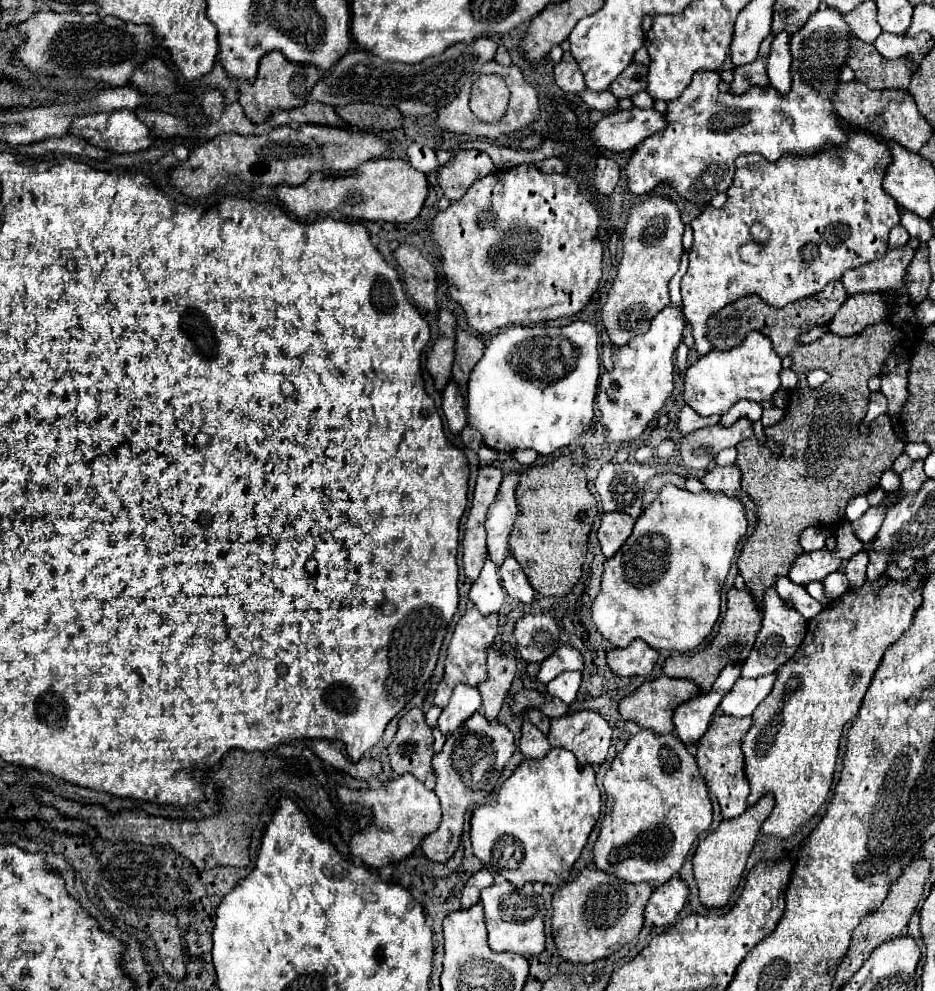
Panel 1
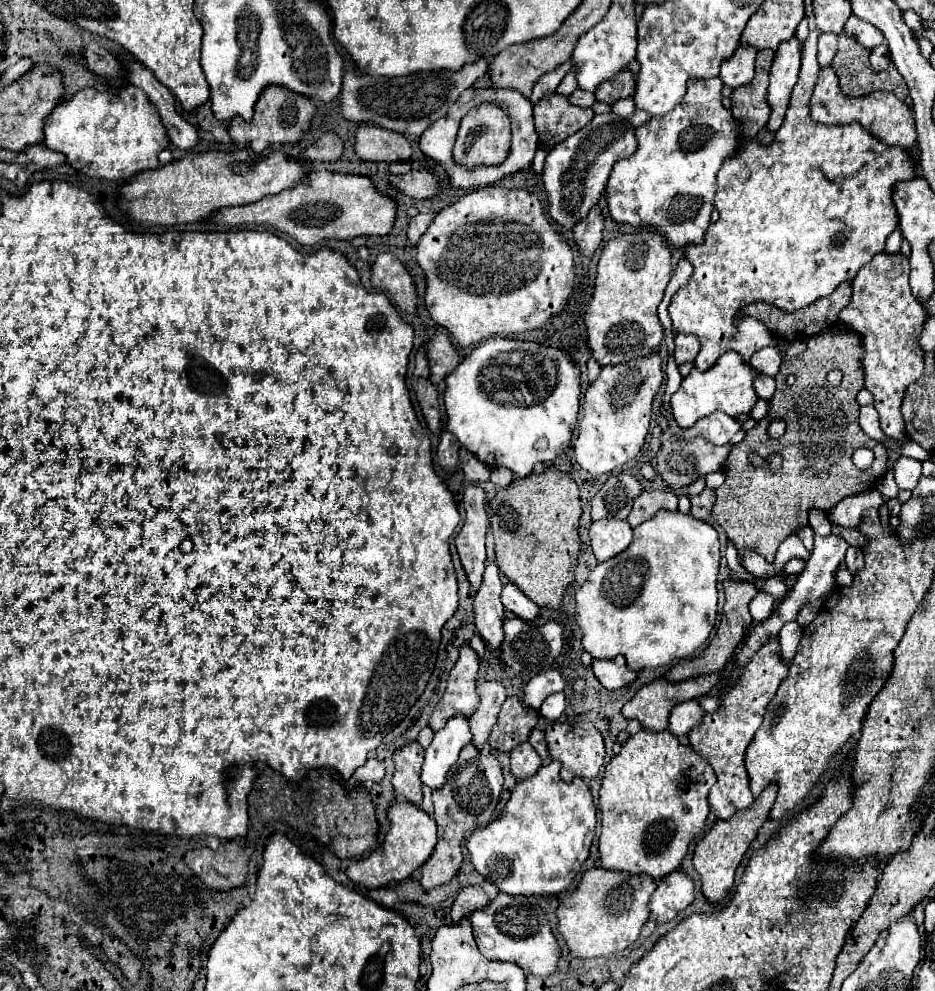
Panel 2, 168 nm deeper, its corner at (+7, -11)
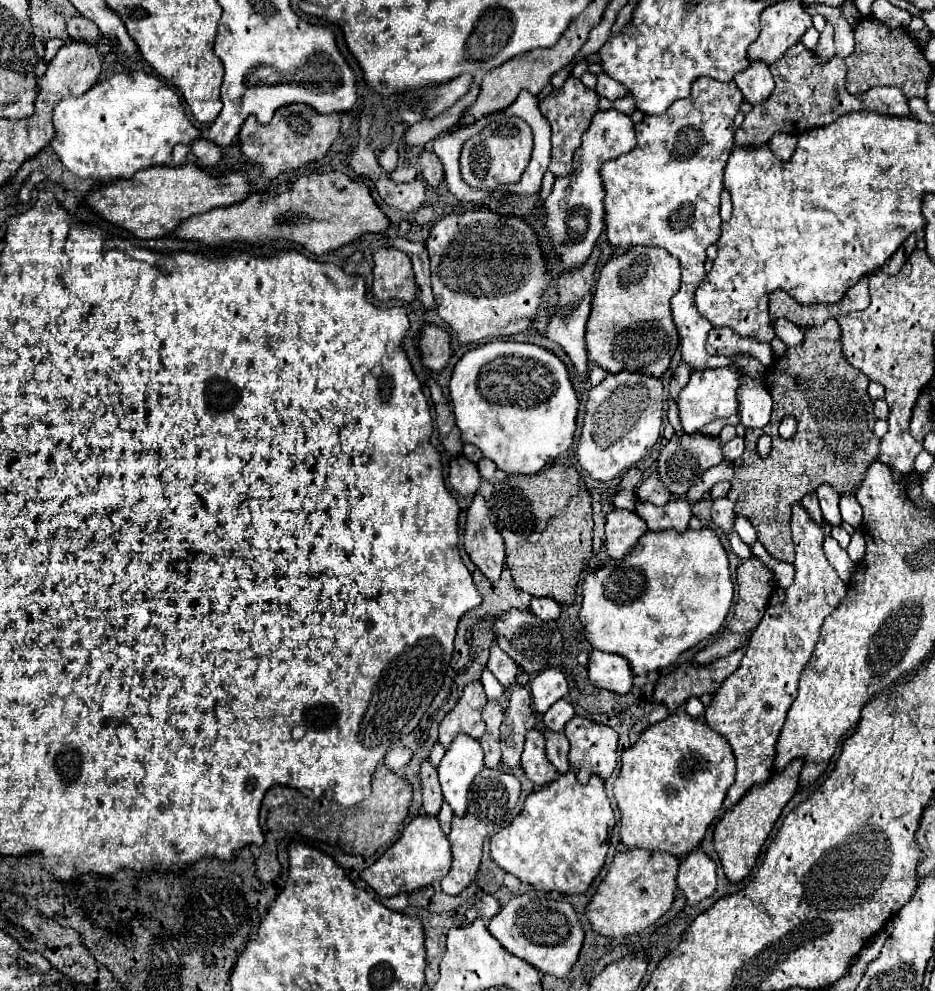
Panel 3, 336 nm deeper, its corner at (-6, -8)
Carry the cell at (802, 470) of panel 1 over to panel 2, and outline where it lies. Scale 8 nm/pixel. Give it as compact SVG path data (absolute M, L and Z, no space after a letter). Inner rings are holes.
M827 328L827 332L811 336L805 344L807 348L803 354L783 356L781 370L775 376L777 390L769 400L767 416L731 448L731 456L723 466L725 482L715 490L717 500L713 504L713 520L717 518L717 524L735 542L739 552L753 548L765 560L775 560L779 544L799 528L807 526L809 508L829 512L843 498L873 490L887 468L885 448L871 440L857 424L859 404L855 396L863 388L861 338L845 330ZM831 370L843 374L839 386L829 386L827 372ZM787 374L797 378L793 386L785 384ZM775 418L781 418L787 424L787 430L779 440L767 436L767 426ZM861 446L875 452L875 460L867 470L857 470L851 462L853 452ZM751 450L763 458L779 454L783 458L781 468L771 470L765 464L753 468L747 460Z

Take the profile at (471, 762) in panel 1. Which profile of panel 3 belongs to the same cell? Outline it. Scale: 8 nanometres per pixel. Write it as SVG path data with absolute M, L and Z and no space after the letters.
M484 767L472 781L470 789L468 789L468 811L464 817L454 815L452 819L452 831L448 835L450 847L452 847L452 867L450 871L442 877L442 891L448 895L458 895L464 887L468 887L470 881L476 879L476 871L480 865L480 857L482 857L482 843L488 835L496 833L498 829L510 825L510 821L514 819L512 809L518 801L520 795L520 781L500 769L488 769Z

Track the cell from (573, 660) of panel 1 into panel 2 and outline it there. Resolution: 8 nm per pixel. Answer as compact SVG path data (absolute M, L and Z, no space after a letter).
M545 670L537 676L533 676L525 690L523 690L523 702L529 706L529 708L535 708L539 710L539 706L543 704L543 700L553 694L553 692L561 692L565 688L565 682L561 678L561 674L557 670Z

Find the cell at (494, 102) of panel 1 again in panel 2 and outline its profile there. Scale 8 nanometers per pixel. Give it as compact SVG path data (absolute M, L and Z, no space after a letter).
M481 104L473 108L463 120L461 128L455 140L453 148L453 160L455 164L473 170L477 166L495 166L503 164L509 156L509 146L511 146L511 122L509 116L497 106L497 104Z

